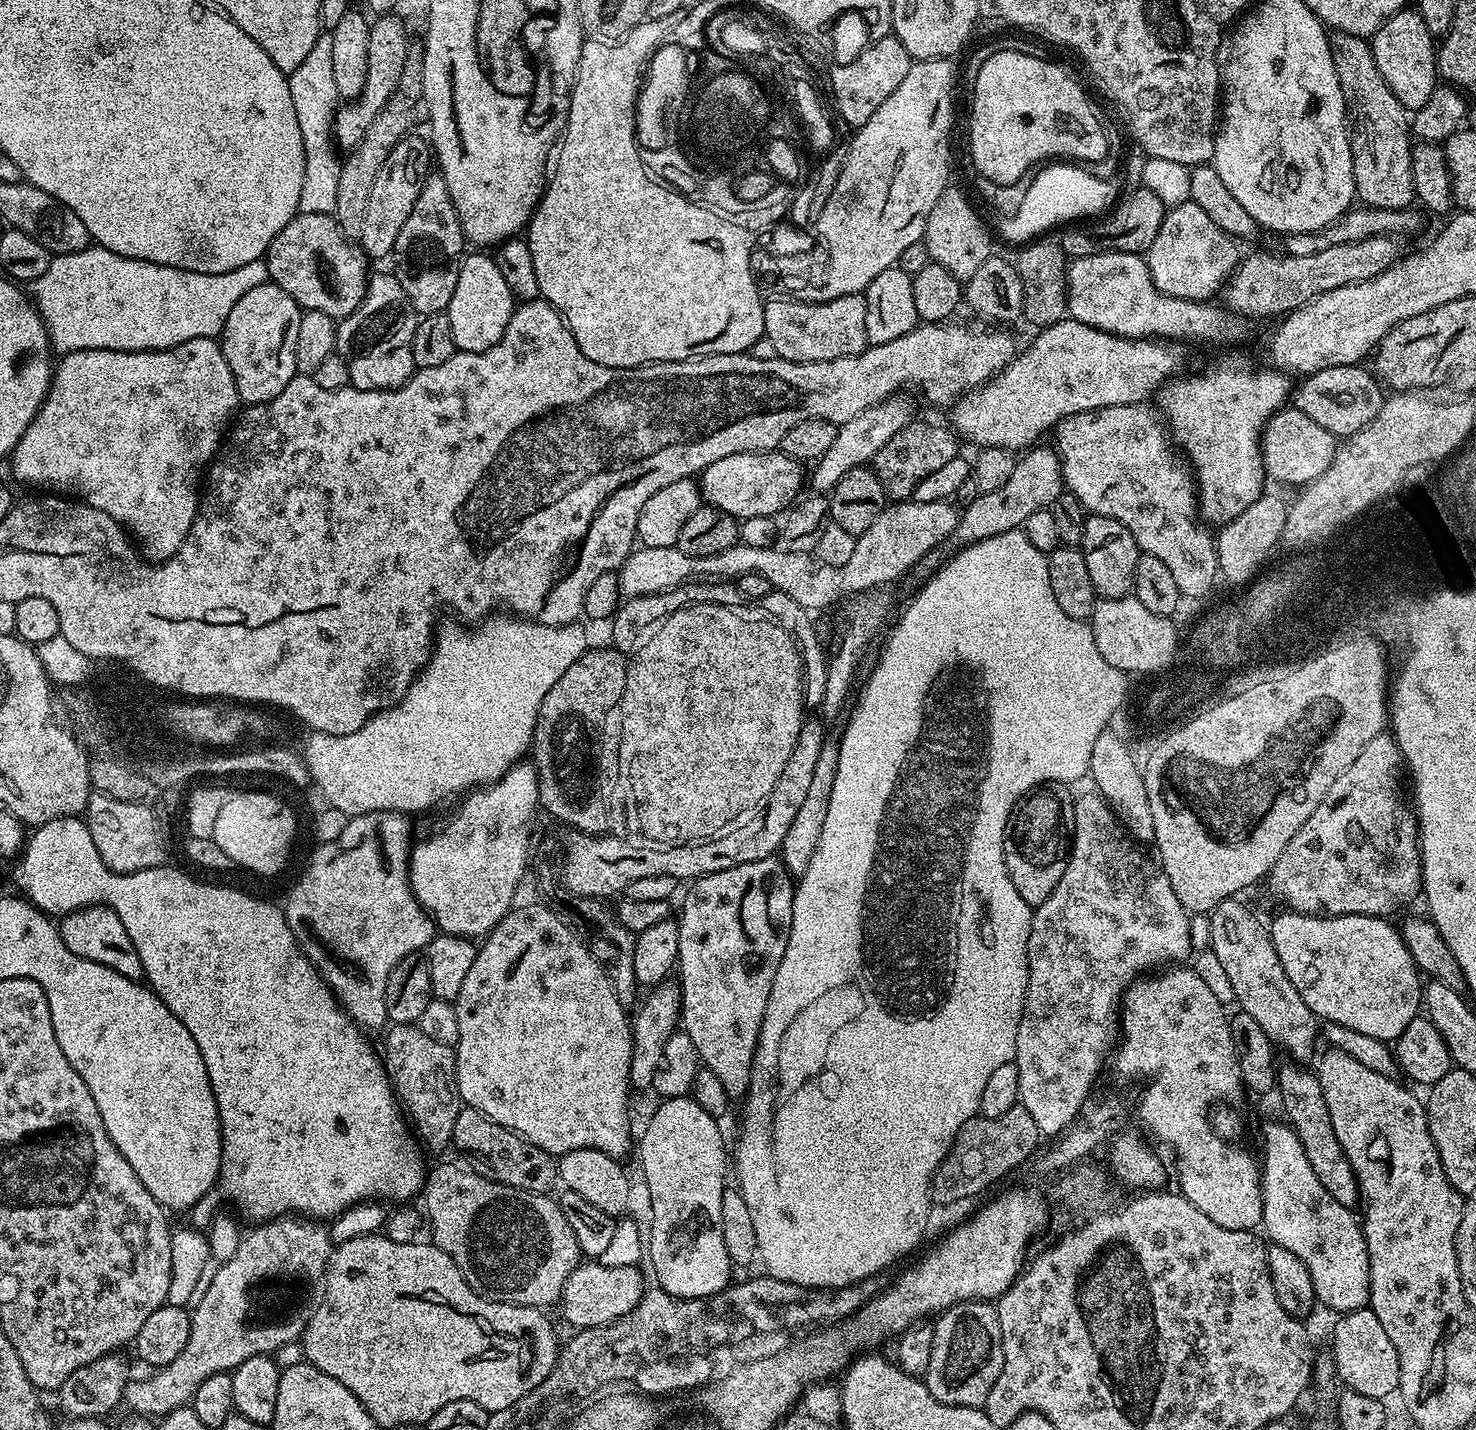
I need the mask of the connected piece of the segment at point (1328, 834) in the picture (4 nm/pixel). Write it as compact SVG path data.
M1391 734L1375 736L1370 742L1370 746L1366 746L1366 750L1362 750L1362 754L1358 754L1358 758L1354 758L1354 766L1347 768L1338 778L1338 782L1334 782L1334 786L1330 786L1326 798L1322 798L1318 810L1314 810L1314 814L1310 814L1310 818L1306 818L1302 830L1298 830L1298 834L1294 834L1294 838L1290 838L1290 846L1286 846L1286 850L1282 850L1282 858L1278 858L1278 862L1274 862L1266 885L1268 884L1269 890L1284 903L1285 909L1304 912L1308 916L1379 916L1384 918L1389 915L1387 912L1392 912L1395 908L1410 903L1415 896L1417 899L1422 888L1420 834L1413 805L1410 803L1409 797L1408 800L1404 797L1403 779L1405 780L1402 775L1402 757L1400 747L1396 745L1396 737Z

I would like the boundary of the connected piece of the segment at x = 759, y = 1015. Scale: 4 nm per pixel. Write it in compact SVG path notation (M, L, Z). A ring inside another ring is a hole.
M777 857L759 859L733 869L704 875L693 881L678 915L678 987L681 1001L681 1027L694 1044L701 1065L718 1074L729 1101L748 1095L753 1055L760 1037L770 988L789 941L793 924L794 882Z

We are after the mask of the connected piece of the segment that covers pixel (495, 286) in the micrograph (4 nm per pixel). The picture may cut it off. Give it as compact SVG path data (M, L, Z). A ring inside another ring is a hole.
M480 250L473 252L476 252L473 256L465 255L459 261L461 264L456 268L458 282L454 286L454 298L450 298L446 313L450 330L454 330L454 342L461 352L490 350L490 346L503 338L514 311L512 291L498 271L495 259L491 255L483 256Z

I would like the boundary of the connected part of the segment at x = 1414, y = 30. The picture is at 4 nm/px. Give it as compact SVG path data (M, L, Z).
M1405 10L1394 14L1371 37L1374 62L1378 62L1378 70L1382 70L1382 78L1386 78L1386 86L1394 90L1394 98L1402 102L1402 106L1415 110L1426 106L1430 94L1438 86L1436 71L1437 41L1426 30L1426 22L1422 22L1419 11Z

